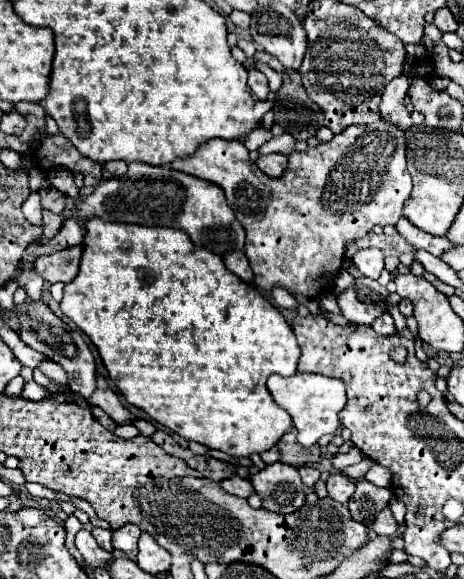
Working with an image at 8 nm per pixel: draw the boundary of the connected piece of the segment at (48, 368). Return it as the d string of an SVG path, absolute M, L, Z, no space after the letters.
M44 359L44 361L40 361L38 369L40 369L46 377L50 377L54 383L60 383L60 385L68 383L68 381L66 381L66 373L64 373L64 369L62 369L56 361L52 361L52 359Z

